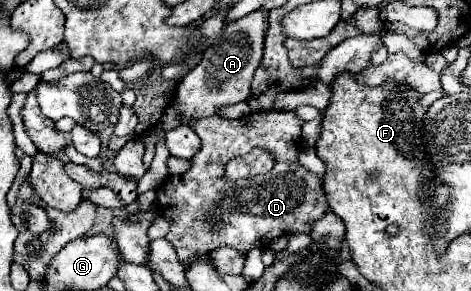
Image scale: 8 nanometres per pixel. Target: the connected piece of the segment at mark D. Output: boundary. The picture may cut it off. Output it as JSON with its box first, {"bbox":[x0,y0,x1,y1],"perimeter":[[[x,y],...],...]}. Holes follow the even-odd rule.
{"bbox":[156,111,330,267],"perimeter":[[[258,111],[258,113],[250,113],[248,117],[240,117],[236,121],[212,115],[204,119],[192,119],[188,123],[194,129],[194,133],[202,139],[202,149],[190,159],[192,165],[186,173],[170,175],[156,191],[158,205],[162,207],[160,211],[172,225],[166,239],[176,249],[180,263],[188,267],[194,261],[194,257],[200,255],[202,251],[208,253],[222,245],[230,245],[240,253],[248,253],[252,247],[260,247],[260,249],[268,247],[270,241],[280,235],[296,235],[296,233],[308,235],[312,223],[330,211],[330,203],[322,189],[322,181],[314,177],[314,173],[308,173],[308,169],[300,167],[296,159],[302,123],[304,121],[300,121],[292,111]],[[254,147],[268,149],[268,153],[274,155],[276,161],[274,169],[268,171],[266,175],[258,175],[252,179],[242,179],[234,183],[226,181],[222,177],[226,161],[242,153],[250,153]]]}

